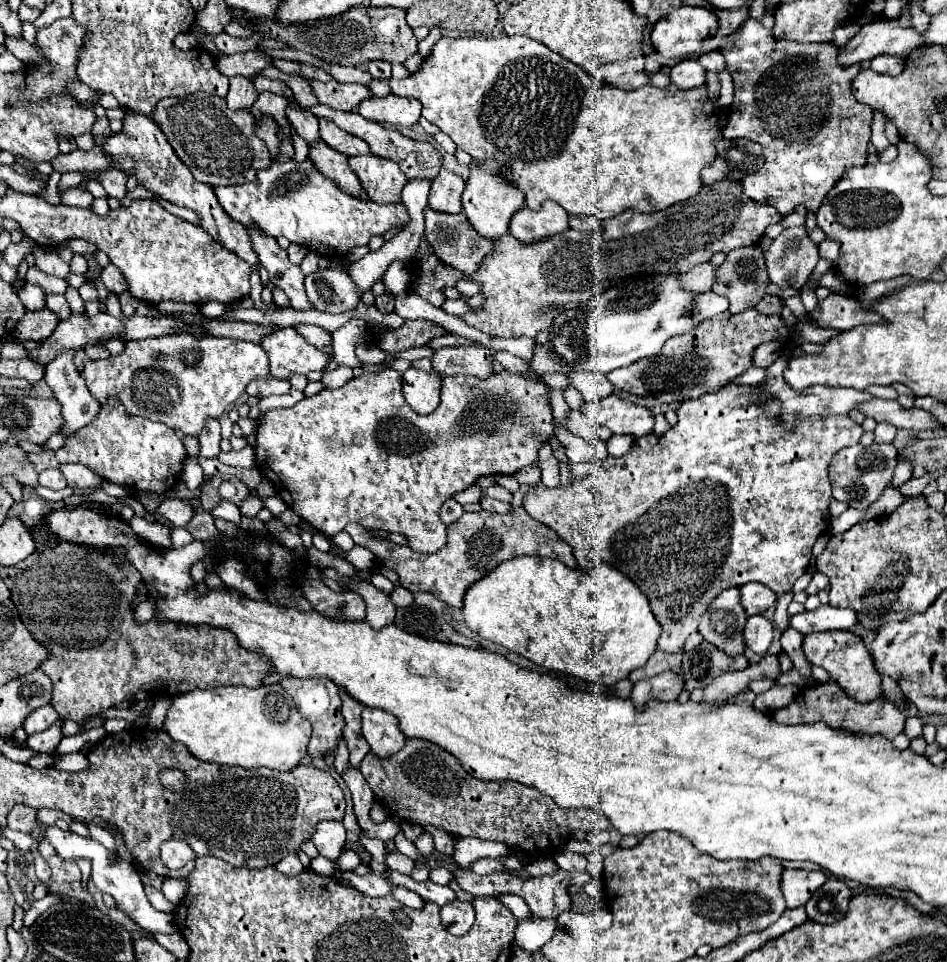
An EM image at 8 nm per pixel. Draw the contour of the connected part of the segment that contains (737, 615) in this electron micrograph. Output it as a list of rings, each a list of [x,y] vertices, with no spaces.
[[[730,588],[710,602],[708,610],[700,618],[698,632],[728,656],[736,656],[746,650],[742,634],[744,624],[746,612],[740,604],[740,590]]]

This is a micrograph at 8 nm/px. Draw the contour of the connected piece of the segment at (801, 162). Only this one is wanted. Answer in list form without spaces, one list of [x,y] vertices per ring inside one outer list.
[[[764,42],[758,46],[722,48],[728,72],[734,80],[734,102],[728,108],[728,126],[722,136],[746,138],[762,146],[764,166],[742,180],[744,194],[762,204],[776,206],[780,214],[792,214],[798,204],[816,212],[828,190],[840,180],[846,168],[864,166],[868,156],[872,108],[856,102],[852,80],[860,64],[842,68],[838,64],[838,46],[834,44],[798,44],[798,42]]]

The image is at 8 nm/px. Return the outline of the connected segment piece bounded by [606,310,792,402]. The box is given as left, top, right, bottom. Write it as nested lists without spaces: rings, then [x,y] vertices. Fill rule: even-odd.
[[[746,310],[744,314],[724,312],[702,320],[692,334],[670,338],[656,358],[642,358],[632,366],[606,374],[606,378],[614,388],[636,396],[650,396],[660,402],[684,402],[700,398],[702,394],[712,394],[740,376],[752,366],[754,350],[768,340],[780,340],[782,346],[790,346],[792,334],[786,330],[780,316],[764,316],[758,310]]]

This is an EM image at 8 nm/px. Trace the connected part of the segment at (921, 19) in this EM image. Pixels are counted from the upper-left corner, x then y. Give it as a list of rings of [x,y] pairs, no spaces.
[[[910,8],[910,14],[912,14],[914,30],[916,30],[918,34],[926,34],[926,32],[928,32],[928,26],[930,26],[930,18],[928,18],[920,8],[916,8],[916,10]]]

